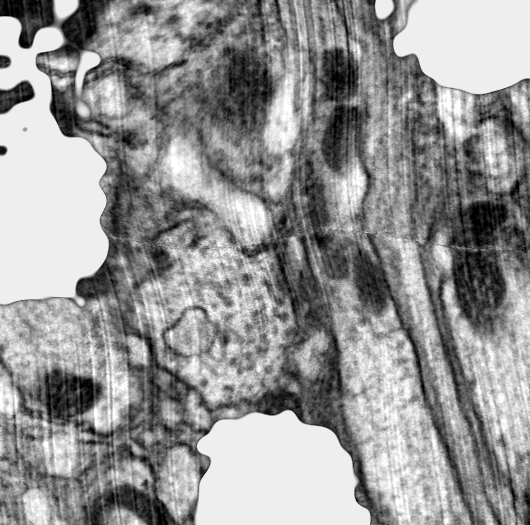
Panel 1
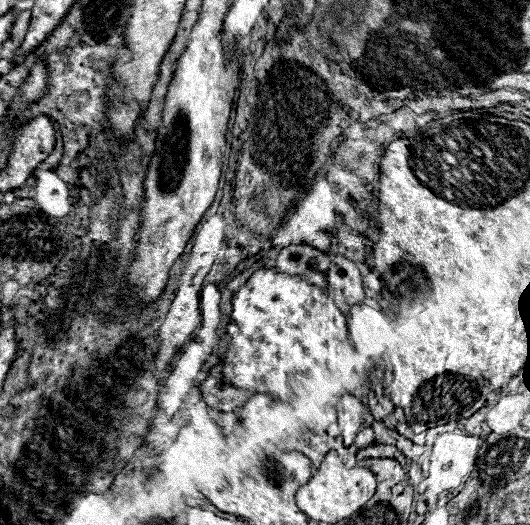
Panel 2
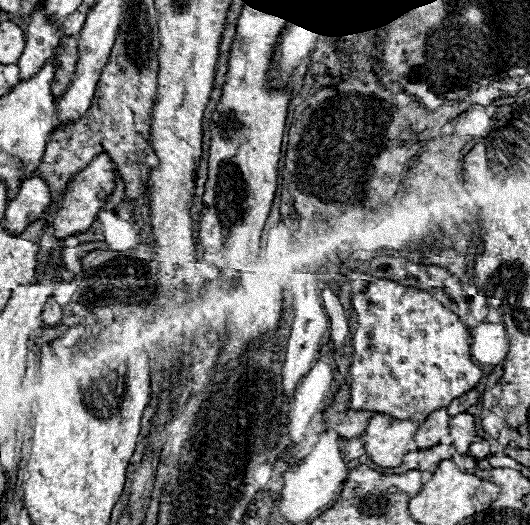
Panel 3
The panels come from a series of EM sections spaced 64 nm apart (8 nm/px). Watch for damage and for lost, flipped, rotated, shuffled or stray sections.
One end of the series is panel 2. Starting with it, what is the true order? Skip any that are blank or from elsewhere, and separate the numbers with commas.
2, 3, 1

